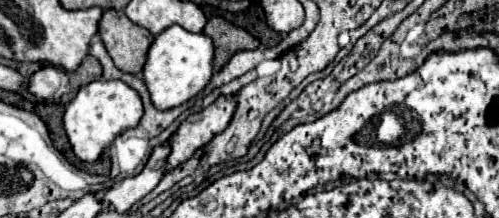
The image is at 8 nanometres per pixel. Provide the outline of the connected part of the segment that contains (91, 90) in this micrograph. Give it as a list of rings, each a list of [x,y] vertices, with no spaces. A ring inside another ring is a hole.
[[[94,80],[78,90],[74,100],[64,110],[64,130],[70,140],[74,154],[82,162],[94,162],[106,150],[106,146],[120,136],[124,130],[138,126],[142,118],[142,100],[136,90],[132,90],[122,80]]]

